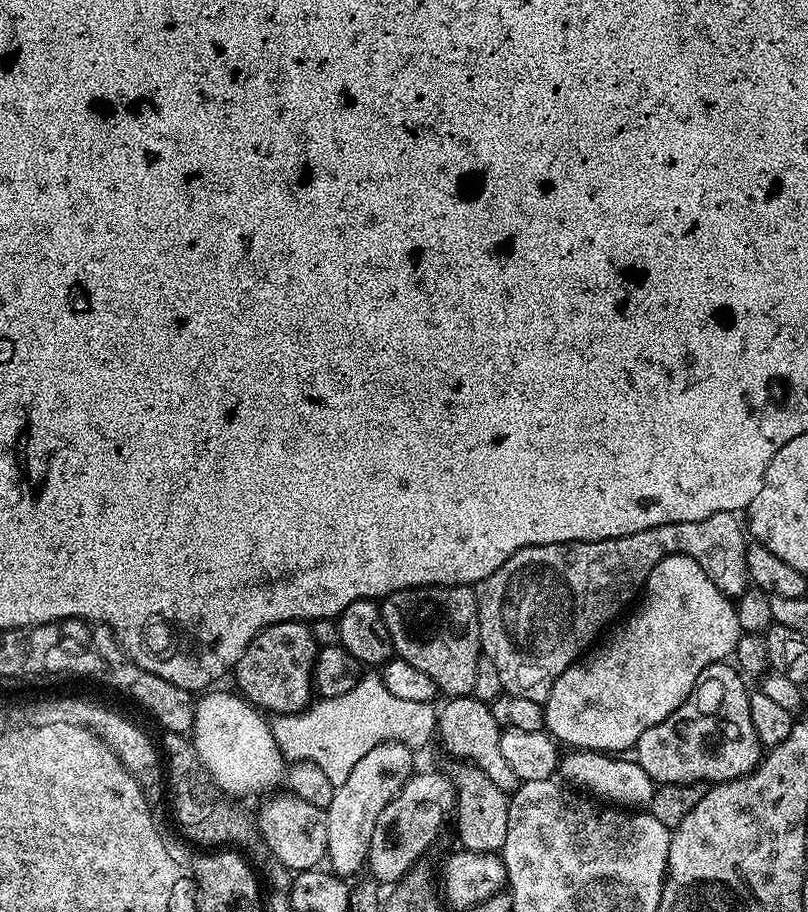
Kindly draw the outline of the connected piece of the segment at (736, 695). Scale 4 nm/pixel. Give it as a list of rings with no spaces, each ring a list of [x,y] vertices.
[[[721,662],[712,664],[698,678],[694,690],[674,710],[674,714],[666,717],[658,726],[650,726],[642,738],[638,738],[637,763],[646,774],[661,784],[689,784],[706,780],[709,782],[723,782],[737,780],[739,776],[747,776],[753,772],[762,759],[762,745],[758,734],[754,734],[754,722],[750,722],[750,702],[748,701],[749,689],[744,688],[745,677],[731,663]]]

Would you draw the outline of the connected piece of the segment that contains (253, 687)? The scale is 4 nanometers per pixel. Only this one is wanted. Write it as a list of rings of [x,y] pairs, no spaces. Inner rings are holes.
[[[283,620],[266,626],[252,639],[250,646],[246,646],[242,658],[238,658],[234,669],[235,687],[239,695],[261,710],[269,708],[272,714],[301,712],[314,700],[310,677],[317,651],[316,639],[307,623]]]

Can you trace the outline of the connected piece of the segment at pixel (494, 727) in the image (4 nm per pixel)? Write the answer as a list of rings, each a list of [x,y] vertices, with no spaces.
[[[453,696],[443,701],[438,712],[438,744],[448,752],[453,752],[453,757],[461,761],[478,766],[498,790],[509,794],[516,791],[521,785],[521,780],[516,777],[514,770],[502,755],[502,742],[500,741],[501,729],[498,722],[494,722],[491,707],[477,696]]]

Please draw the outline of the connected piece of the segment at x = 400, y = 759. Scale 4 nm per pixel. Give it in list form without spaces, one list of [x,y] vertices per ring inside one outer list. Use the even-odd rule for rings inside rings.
[[[391,740],[374,746],[366,758],[358,761],[358,766],[350,770],[346,782],[335,785],[330,802],[326,805],[326,846],[328,847],[327,863],[331,871],[345,878],[352,878],[359,868],[368,863],[370,838],[374,838],[374,826],[382,810],[400,793],[400,787],[413,775],[413,749]]]

